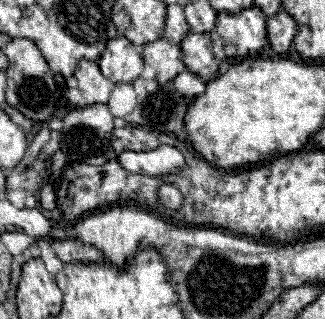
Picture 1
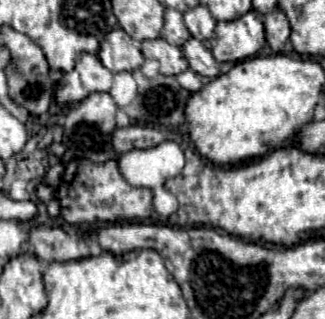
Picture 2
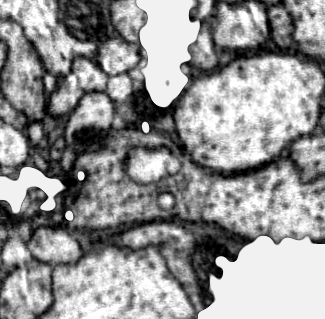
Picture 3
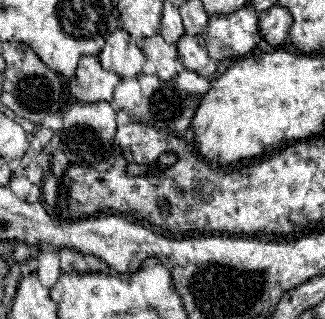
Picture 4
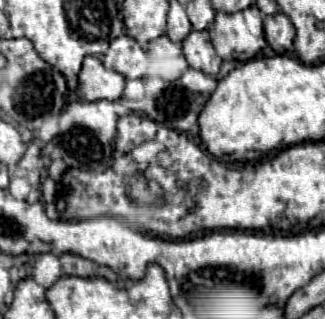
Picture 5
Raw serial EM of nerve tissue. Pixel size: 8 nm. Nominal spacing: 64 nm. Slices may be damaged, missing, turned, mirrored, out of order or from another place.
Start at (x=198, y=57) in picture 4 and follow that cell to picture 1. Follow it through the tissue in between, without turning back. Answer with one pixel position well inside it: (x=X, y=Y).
(x=198, y=52)

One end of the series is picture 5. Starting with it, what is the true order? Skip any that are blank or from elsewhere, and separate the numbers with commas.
5, 4, 1, 2, 3

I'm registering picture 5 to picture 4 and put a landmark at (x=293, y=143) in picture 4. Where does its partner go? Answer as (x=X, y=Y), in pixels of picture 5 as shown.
(x=287, y=148)

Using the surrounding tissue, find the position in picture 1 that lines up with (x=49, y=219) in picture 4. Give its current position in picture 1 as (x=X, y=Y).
(x=49, y=220)

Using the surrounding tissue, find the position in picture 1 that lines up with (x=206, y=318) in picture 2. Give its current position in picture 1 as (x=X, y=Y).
(x=204, y=315)

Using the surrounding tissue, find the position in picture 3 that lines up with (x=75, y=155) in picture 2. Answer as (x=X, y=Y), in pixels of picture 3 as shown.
(x=75, y=159)

